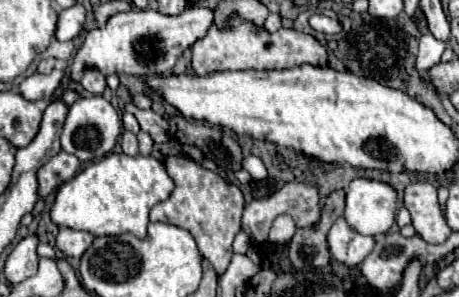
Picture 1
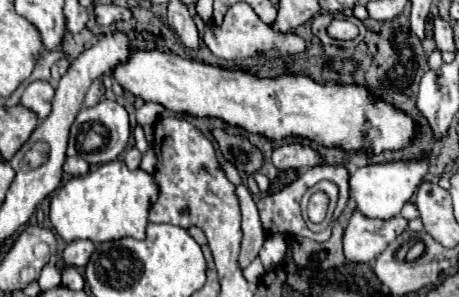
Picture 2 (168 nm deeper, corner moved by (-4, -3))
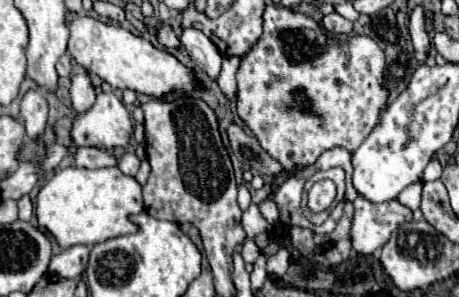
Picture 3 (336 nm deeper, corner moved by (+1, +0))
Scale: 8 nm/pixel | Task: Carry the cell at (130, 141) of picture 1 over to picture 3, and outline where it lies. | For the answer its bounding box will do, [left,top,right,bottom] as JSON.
[117,151,139,175]

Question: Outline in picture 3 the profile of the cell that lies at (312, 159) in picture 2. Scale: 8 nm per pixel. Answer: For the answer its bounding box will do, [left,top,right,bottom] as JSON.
[237,3,387,169]

